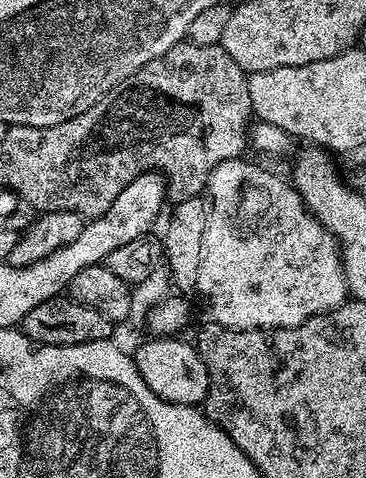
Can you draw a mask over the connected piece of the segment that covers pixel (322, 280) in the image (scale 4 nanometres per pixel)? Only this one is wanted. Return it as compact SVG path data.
M246 158L229 160L216 166L210 175L209 196L196 292L202 295L213 323L236 330L291 328L346 303L348 293L339 243L306 208L289 179L281 180L276 173L249 164Z

